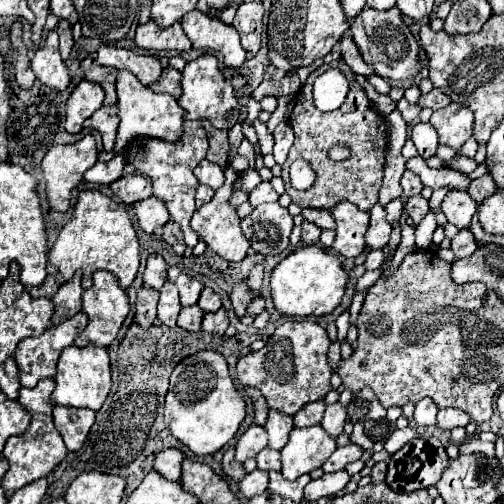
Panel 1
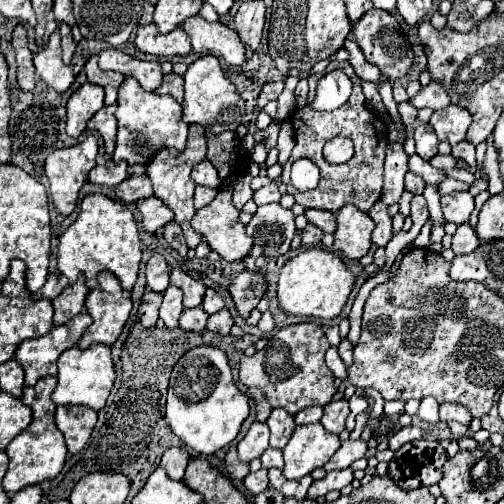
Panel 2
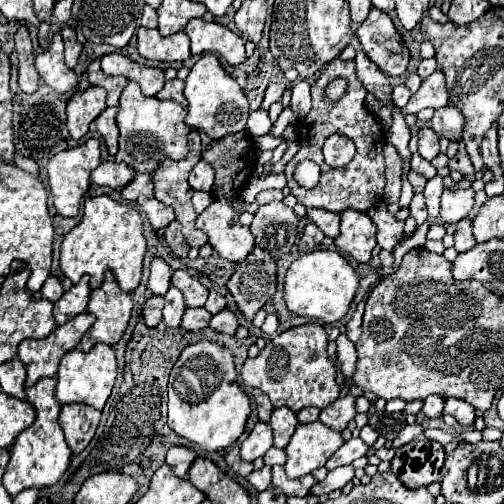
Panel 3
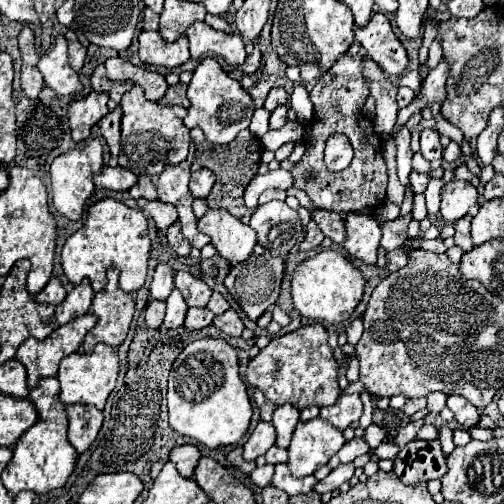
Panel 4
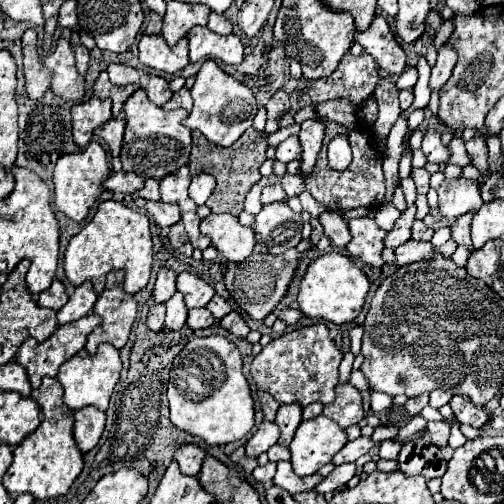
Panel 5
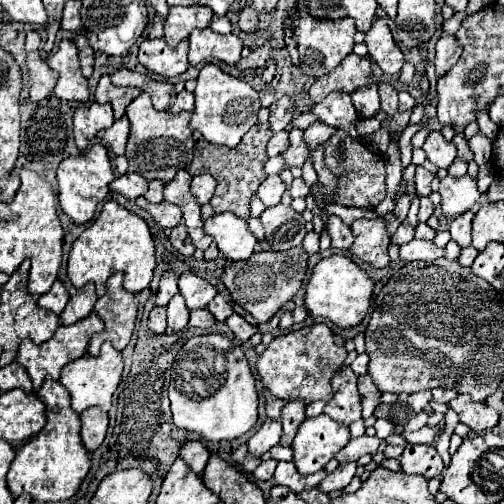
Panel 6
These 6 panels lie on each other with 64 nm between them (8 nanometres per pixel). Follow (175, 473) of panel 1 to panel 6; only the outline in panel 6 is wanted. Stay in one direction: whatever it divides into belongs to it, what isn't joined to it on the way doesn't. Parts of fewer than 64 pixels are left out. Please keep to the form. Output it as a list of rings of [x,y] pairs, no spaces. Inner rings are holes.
[[[186,442],[186,444],[180,448],[180,458],[182,458],[182,460],[188,464],[188,468],[192,468],[192,472],[196,472],[196,474],[202,474],[208,456],[210,456],[210,452],[208,452],[200,442]]]

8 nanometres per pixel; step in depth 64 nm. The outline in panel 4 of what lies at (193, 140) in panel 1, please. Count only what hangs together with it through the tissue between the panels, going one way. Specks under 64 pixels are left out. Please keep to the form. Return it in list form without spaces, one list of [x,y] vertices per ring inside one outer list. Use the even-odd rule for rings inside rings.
[[[192,142],[188,158],[184,162],[180,162],[178,166],[168,164],[168,168],[164,168],[164,172],[156,178],[156,190],[158,190],[160,202],[168,202],[168,204],[176,206],[184,238],[194,248],[200,250],[210,242],[210,238],[196,228],[196,216],[192,212],[192,200],[194,198],[188,190],[188,180],[190,180],[190,168],[192,168],[194,158],[196,158],[196,146]]]

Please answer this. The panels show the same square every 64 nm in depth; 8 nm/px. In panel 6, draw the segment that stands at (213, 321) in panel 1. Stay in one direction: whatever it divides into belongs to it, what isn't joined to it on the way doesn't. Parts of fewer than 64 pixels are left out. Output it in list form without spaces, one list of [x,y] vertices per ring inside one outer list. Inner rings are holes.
[[[232,314],[228,320],[226,320],[226,324],[228,324],[228,328],[234,332],[234,336],[238,338],[238,340],[248,340],[252,334],[256,334],[256,328],[254,326],[250,326],[240,314]]]

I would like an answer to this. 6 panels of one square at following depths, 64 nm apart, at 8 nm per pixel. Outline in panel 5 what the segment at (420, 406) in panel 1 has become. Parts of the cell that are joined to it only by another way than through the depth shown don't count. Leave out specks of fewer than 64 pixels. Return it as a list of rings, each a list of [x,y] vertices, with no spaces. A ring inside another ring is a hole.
[[[434,390],[434,392],[430,394],[430,406],[436,408],[436,410],[440,410],[444,404],[448,404],[448,400],[450,400],[452,396],[454,396],[454,394],[448,392],[448,390]]]

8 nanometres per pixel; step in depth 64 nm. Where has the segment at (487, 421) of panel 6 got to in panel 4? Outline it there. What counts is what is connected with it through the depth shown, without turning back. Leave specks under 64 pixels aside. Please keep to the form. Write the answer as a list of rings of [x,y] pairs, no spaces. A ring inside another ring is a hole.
[[[448,396],[448,408],[452,410],[456,422],[462,426],[462,428],[472,428],[478,424],[478,408],[472,406],[468,400],[464,400],[462,396]]]

